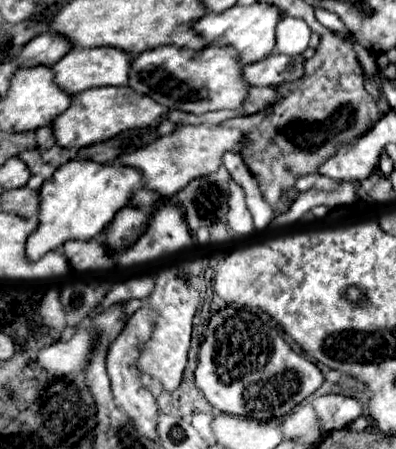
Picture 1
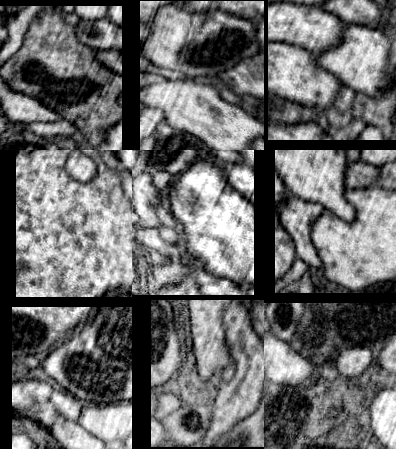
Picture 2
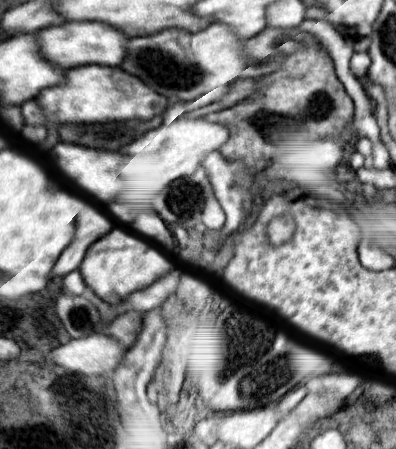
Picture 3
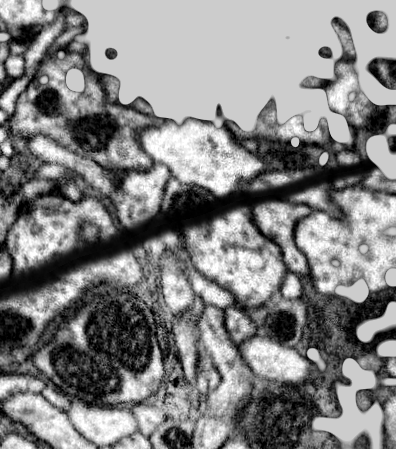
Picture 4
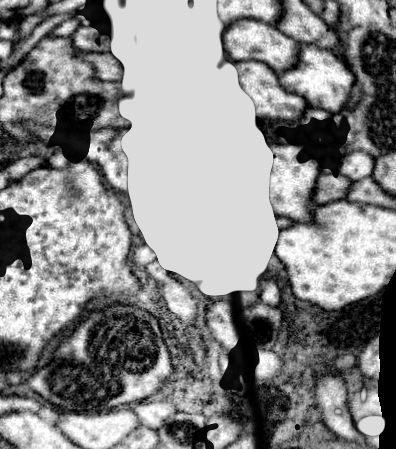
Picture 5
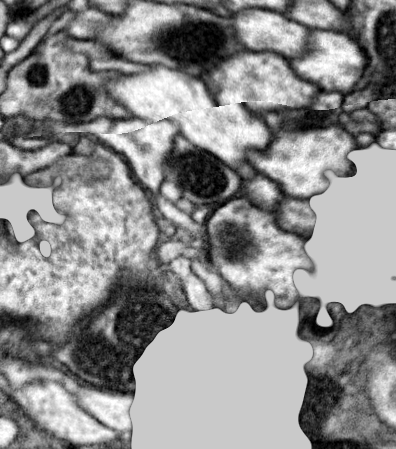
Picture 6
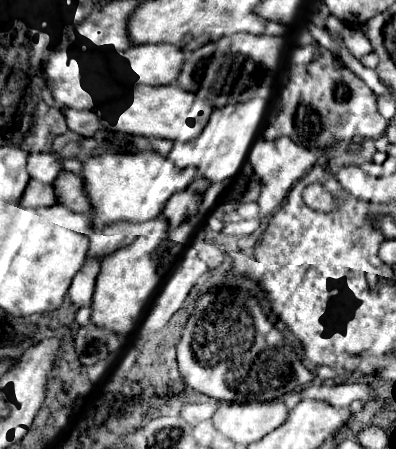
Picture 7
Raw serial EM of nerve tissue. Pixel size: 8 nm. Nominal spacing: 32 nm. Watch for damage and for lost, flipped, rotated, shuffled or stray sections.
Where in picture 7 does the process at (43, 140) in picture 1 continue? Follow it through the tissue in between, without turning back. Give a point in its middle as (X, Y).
(83, 123)

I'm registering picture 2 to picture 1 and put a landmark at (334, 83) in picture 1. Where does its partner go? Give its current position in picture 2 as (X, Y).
(49, 46)

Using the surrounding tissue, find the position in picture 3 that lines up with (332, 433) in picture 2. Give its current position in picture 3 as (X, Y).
(25, 410)

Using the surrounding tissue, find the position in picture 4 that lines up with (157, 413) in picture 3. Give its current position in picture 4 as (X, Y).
(208, 401)

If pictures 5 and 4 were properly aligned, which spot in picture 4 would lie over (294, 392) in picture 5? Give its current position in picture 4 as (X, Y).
(317, 393)

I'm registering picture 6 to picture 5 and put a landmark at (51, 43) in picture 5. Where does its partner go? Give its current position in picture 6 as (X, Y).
(55, 36)

